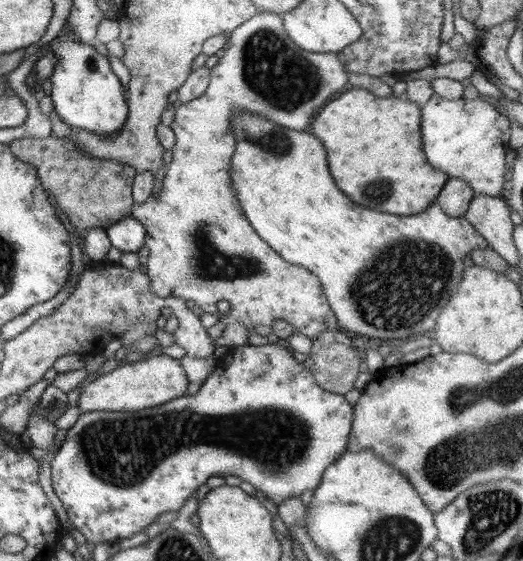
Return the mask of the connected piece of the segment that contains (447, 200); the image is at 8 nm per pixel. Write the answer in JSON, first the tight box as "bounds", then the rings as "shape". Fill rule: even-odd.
{"bounds":[435,178,475,218],"shape":[[[450,178],[445,186],[441,188],[435,202],[447,215],[458,218],[468,210],[474,194],[475,192],[471,189],[471,186],[465,181]]]}

